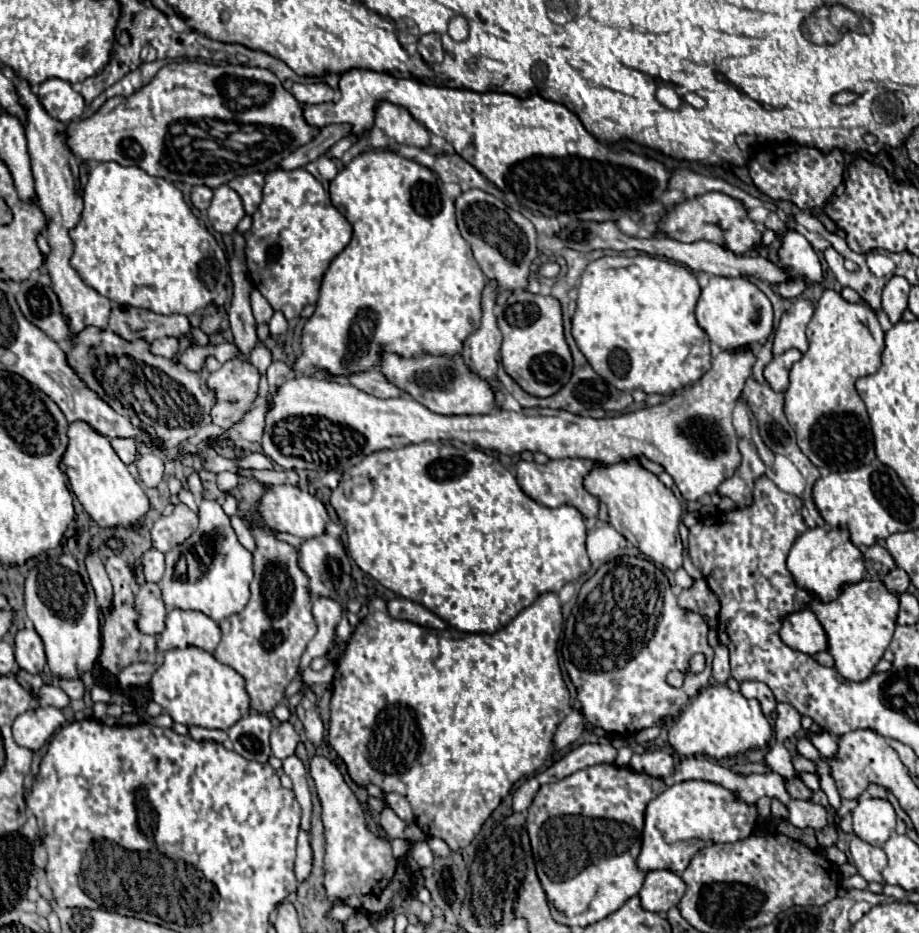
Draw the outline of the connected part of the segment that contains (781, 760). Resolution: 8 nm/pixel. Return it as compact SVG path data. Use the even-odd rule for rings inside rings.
M778 742L778 744L768 752L768 756L766 756L766 764L768 764L774 772L778 772L780 776L784 776L784 778L796 776L794 766L790 764L790 752L784 748L782 742Z

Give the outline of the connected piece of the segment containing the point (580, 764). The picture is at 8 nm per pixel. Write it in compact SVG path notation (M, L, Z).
M585 743L578 746L576 750L572 750L570 754L566 754L560 762L552 764L548 770L534 776L534 782L538 782L538 786L552 784L578 772L580 768L588 768L588 766L602 764L602 762L612 764L616 757L617 750L614 750L610 743Z

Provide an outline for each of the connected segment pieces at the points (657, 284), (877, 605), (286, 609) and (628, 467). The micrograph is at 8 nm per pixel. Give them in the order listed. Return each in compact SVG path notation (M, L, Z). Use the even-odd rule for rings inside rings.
M604 256L588 264L580 278L578 308L572 320L572 336L598 376L618 390L640 388L646 394L676 394L696 384L712 366L710 342L694 320L694 308L700 296L696 276L682 264L640 256Z
M862 580L842 588L836 602L814 602L814 612L828 636L828 652L834 658L834 668L840 676L852 682L864 682L874 674L874 666L884 656L896 626L898 596L890 594L882 582Z
M238 476L238 480L238 486L244 488L232 488L228 494L236 498L238 516L250 524L250 534L256 540L256 550L252 552L252 596L242 612L232 614L230 618L220 622L222 640L214 650L214 656L222 664L232 666L246 680L250 706L262 714L268 714L278 702L282 702L284 688L298 674L300 658L308 642L314 638L318 626L312 616L312 594L308 588L310 580L298 564L298 550L288 542L278 540L258 512L258 502L262 500L270 484L264 484L254 476ZM252 518L260 518L260 524L254 524Z
M638 460L610 464L606 468L594 464L594 470L586 476L584 486L592 496L606 502L610 524L648 560L668 568L670 572L676 572L682 566L684 552L678 534L678 526L682 522L682 506L674 492L666 488L656 474L644 470Z

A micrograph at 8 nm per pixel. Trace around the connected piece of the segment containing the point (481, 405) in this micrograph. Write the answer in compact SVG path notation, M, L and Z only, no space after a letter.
M384 354L380 370L384 376L398 384L404 392L408 392L414 400L424 404L428 410L442 416L470 416L470 414L486 414L494 408L494 392L492 386L472 374L462 356L454 358L444 356L422 356L422 358L400 358L396 354Z

